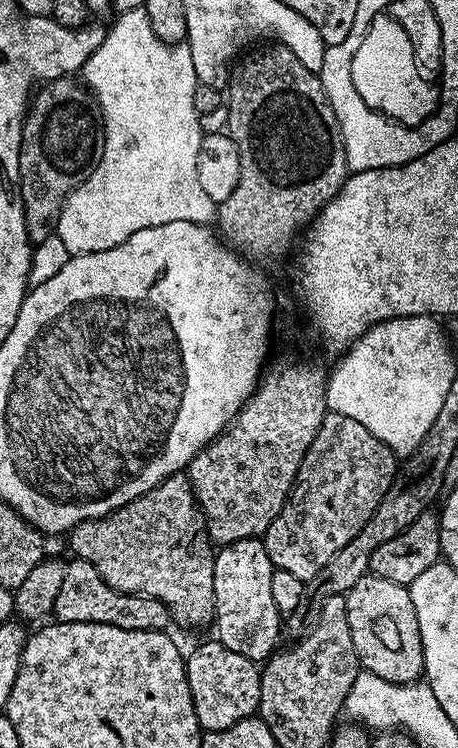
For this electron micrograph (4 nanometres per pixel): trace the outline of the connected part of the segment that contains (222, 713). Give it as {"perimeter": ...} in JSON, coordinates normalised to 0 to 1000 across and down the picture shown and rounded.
{"perimeter":[[[456,853],[406,877],[415,928],[424,939],[424,955],[432,955],[432,965],[445,979],[483,979],[531,963],[552,961],[568,951],[568,893],[561,884],[528,880],[528,874],[511,874],[511,869],[493,869],[480,857]]]}

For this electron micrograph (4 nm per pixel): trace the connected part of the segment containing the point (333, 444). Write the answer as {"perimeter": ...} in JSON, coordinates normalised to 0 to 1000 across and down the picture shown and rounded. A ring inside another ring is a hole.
{"perimeter":[[[710,549],[703,570],[651,623],[620,680],[572,718],[596,761],[614,759],[666,778],[686,773],[825,682],[825,671],[869,635],[869,611],[790,564]],[[867,620],[867,626],[865,626]]]}

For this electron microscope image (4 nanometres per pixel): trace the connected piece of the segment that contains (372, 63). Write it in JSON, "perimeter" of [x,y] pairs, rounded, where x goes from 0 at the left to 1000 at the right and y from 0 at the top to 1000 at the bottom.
{"perimeter":[[[845,5],[830,7],[797,33],[797,43],[762,82],[766,115],[814,155],[854,163],[867,171],[904,174],[930,160],[945,160],[965,147],[965,104],[961,94],[934,94],[913,72],[891,67],[891,37],[860,35],[865,19]]]}

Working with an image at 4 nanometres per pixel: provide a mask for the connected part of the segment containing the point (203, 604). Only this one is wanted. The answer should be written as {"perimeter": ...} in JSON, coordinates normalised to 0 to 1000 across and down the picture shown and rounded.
{"perimeter":[[[408,635],[365,636],[345,650],[336,650],[336,655],[293,666],[293,671],[240,687],[162,703],[146,722],[157,731],[155,742],[168,749],[197,751],[197,757],[205,757],[205,762],[214,762],[214,767],[223,767],[223,773],[249,789],[290,797],[323,797],[330,802],[354,805],[367,813],[369,825],[382,833],[386,829],[402,840],[437,840],[443,834],[465,833],[472,821],[472,738],[463,723],[454,721],[445,687],[428,672],[428,663]]]}

